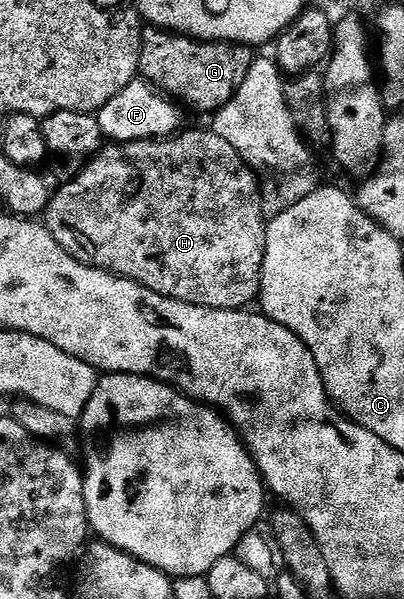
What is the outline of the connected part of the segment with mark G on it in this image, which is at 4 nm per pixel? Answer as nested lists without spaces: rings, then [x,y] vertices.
[[[145,26],[141,30],[139,72],[158,92],[178,101],[186,100],[197,112],[216,114],[243,86],[243,78],[247,78],[247,70],[251,70],[255,59],[253,52],[244,44],[195,40],[179,32]]]

